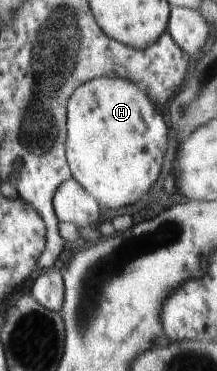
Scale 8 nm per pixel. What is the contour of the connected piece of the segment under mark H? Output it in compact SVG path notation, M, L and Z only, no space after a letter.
M121 77L92 79L78 87L69 99L66 156L72 178L79 182L104 208L130 206L156 182L168 142L168 128L152 108L153 98L132 80Z

